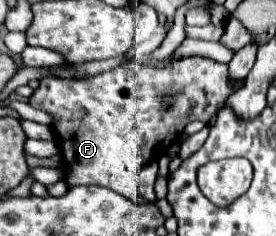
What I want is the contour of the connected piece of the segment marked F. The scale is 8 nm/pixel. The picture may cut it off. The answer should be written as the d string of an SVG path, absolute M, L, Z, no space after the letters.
M190 56L166 68L128 62L86 80L46 76L28 102L56 116L54 130L68 166L68 186L104 186L134 204L144 204L144 198L136 192L140 170L150 162L158 162L160 154L176 144L188 122L200 120L208 124L232 90L226 64Z

